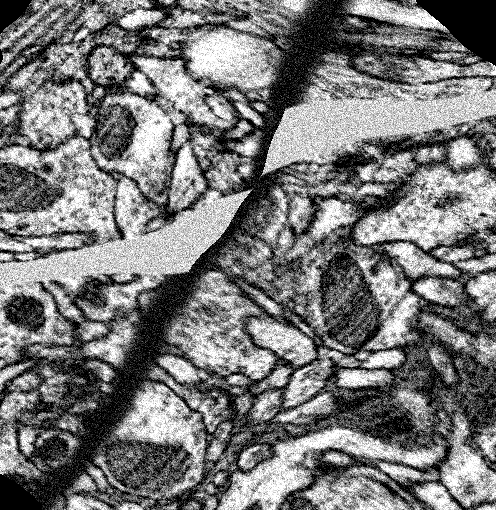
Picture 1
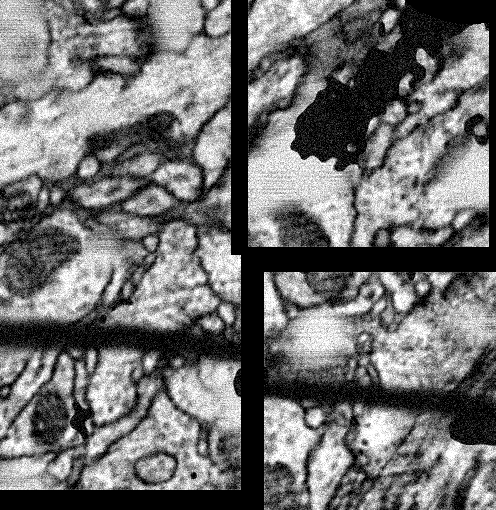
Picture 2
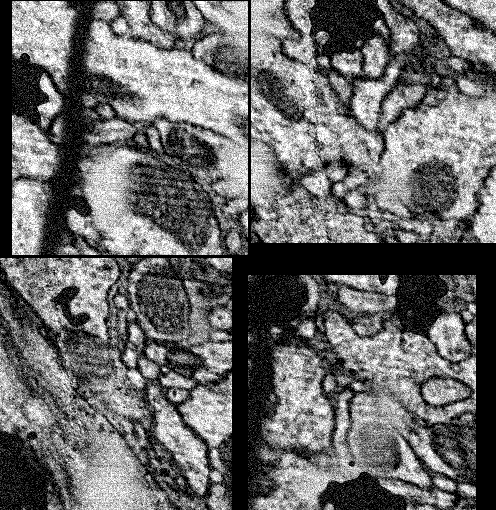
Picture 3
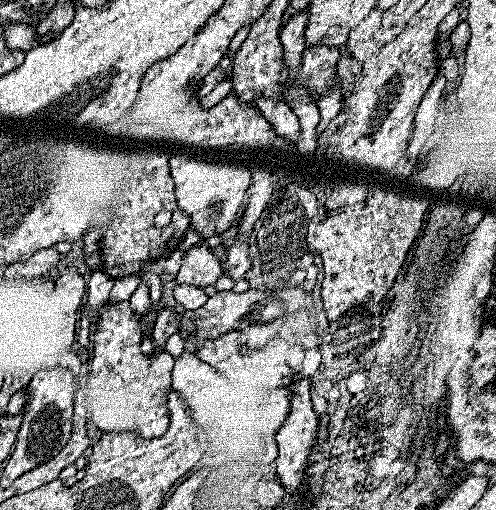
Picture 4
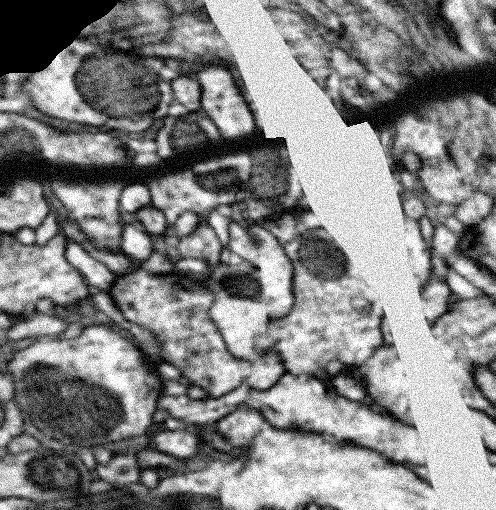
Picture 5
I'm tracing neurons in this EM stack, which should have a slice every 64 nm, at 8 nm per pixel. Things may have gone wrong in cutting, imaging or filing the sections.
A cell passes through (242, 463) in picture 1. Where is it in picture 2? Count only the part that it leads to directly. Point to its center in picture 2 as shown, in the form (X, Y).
(89, 167)

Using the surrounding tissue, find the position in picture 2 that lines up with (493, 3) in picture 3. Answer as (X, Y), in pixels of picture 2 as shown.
(254, 50)

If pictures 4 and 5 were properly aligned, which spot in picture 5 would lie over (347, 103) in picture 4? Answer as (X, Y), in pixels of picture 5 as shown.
(491, 287)

